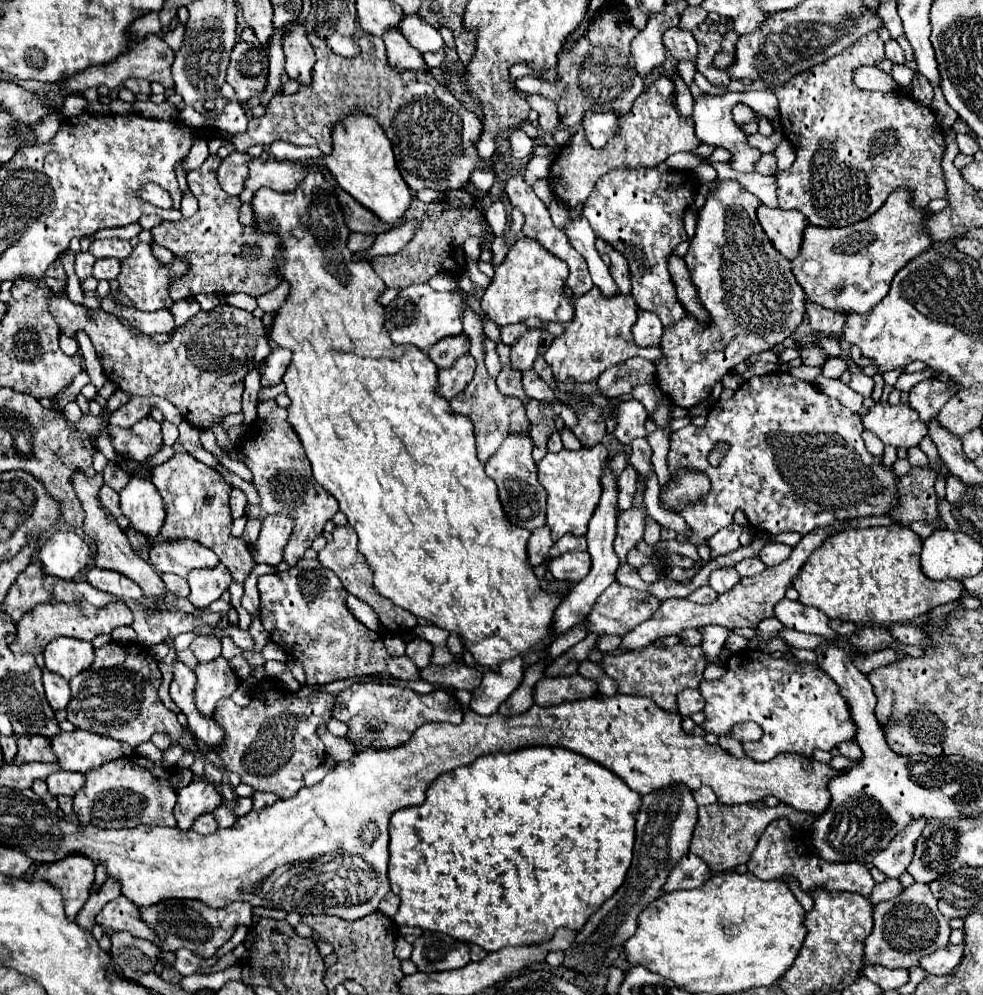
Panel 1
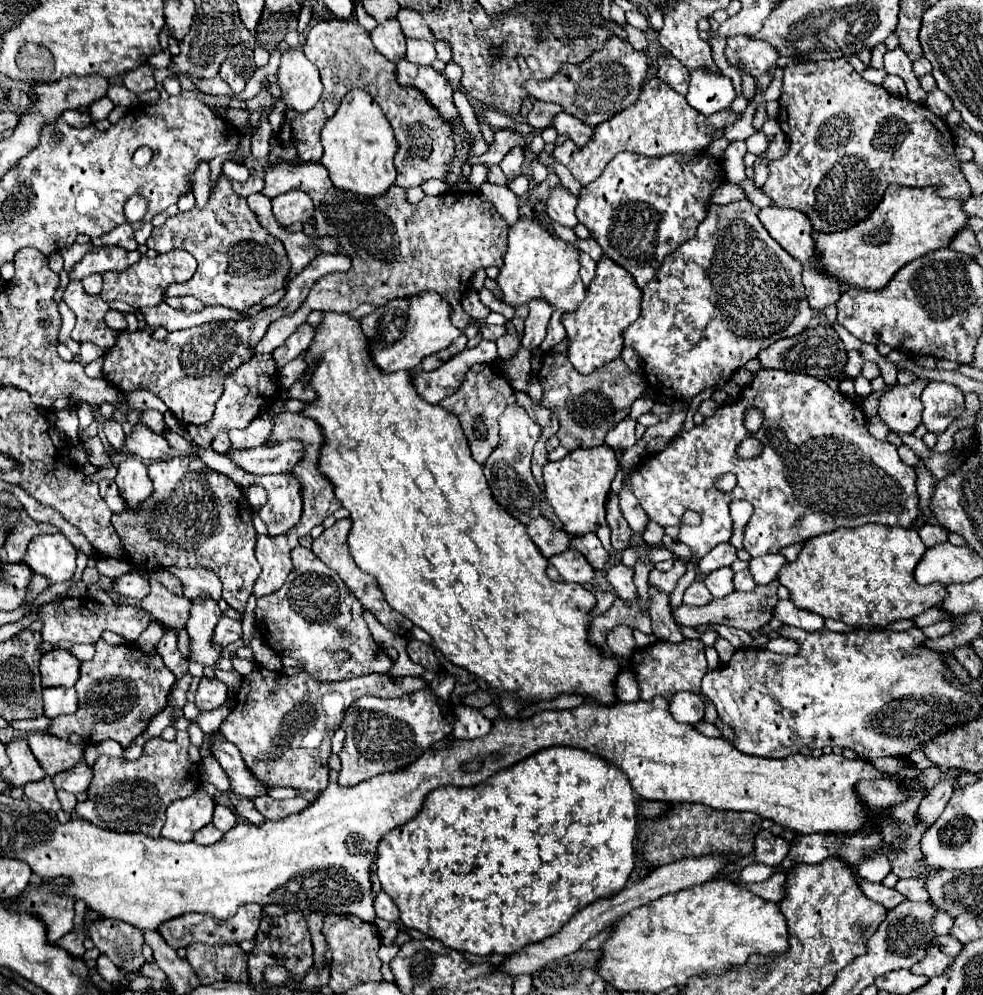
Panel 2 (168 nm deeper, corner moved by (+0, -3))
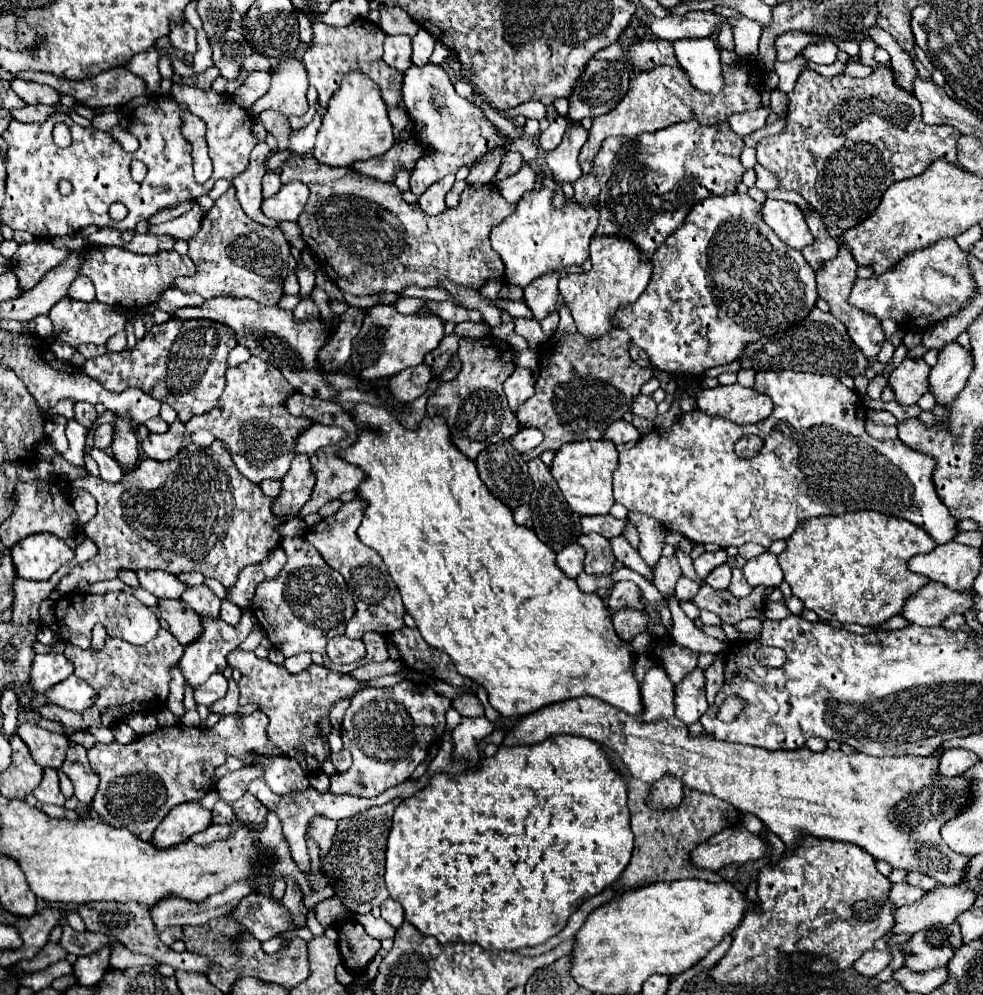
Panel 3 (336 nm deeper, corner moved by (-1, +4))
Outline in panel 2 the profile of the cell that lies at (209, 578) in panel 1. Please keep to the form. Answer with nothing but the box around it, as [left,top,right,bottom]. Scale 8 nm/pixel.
[187,600,221,666]

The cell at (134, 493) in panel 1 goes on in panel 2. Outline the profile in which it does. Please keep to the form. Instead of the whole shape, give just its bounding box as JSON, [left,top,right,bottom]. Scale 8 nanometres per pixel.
[115,458,153,508]

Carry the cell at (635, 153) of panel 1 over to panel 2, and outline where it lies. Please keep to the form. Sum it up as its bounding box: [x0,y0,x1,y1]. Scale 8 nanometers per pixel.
[553,78,739,186]

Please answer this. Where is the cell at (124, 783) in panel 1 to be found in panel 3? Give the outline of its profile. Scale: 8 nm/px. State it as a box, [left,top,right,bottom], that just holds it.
[88,711,280,841]

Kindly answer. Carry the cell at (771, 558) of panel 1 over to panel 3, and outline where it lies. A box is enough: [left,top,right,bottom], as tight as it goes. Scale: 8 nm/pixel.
[744,551,782,587]

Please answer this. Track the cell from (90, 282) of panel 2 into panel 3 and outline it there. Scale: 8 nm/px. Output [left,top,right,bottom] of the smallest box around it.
[68,275,94,301]

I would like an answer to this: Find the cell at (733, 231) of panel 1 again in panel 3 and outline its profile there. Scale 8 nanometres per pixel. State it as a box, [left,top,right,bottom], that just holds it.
[614,195,816,377]

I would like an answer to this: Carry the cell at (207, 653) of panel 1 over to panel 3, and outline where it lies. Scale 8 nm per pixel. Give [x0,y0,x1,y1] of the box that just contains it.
[220,601,242,625]

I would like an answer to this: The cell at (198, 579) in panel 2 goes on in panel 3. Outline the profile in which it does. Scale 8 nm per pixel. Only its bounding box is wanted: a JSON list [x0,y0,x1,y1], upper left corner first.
[180,585,220,617]

